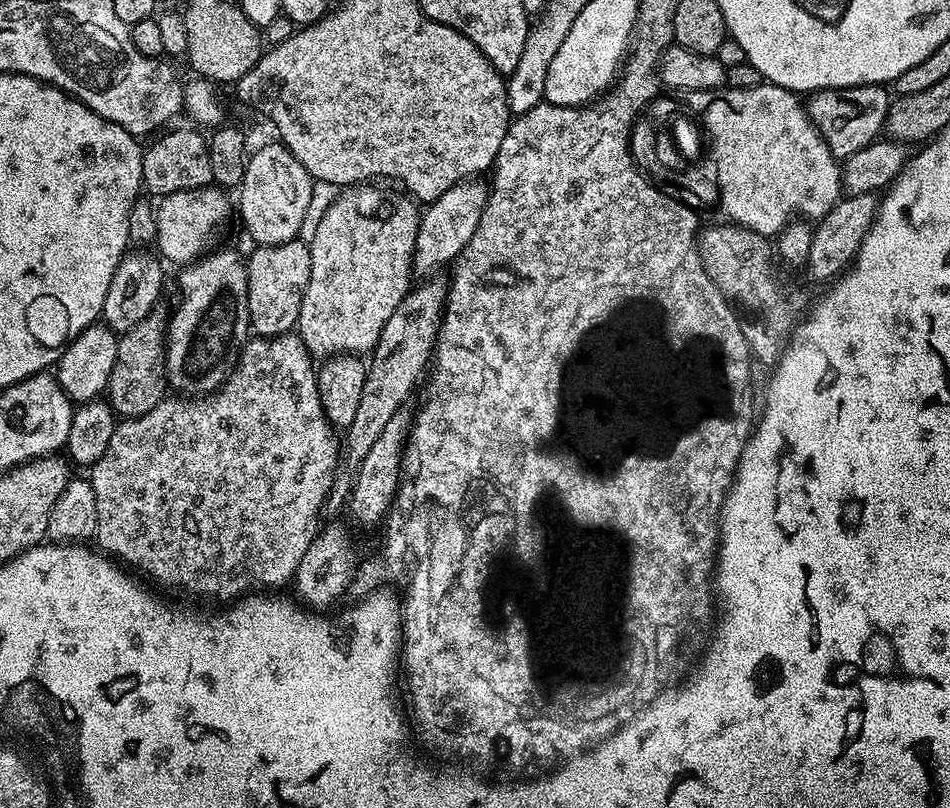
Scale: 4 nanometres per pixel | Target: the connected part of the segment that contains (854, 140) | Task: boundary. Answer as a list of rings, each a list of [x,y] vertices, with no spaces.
[[[863,84],[845,89],[827,88],[813,93],[807,99],[808,116],[837,159],[847,159],[850,154],[864,149],[881,135],[892,101],[891,95],[888,96],[886,91],[885,85]]]

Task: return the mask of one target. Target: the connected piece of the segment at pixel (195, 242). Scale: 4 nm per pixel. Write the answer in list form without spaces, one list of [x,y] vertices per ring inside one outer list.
[[[209,186],[207,188],[195,188],[194,190],[178,190],[174,194],[163,197],[155,205],[156,213],[156,242],[155,247],[159,255],[163,257],[169,265],[187,266],[194,260],[200,259],[213,247],[212,239],[220,232],[220,227],[228,220],[228,215],[233,215],[234,204],[228,201],[229,193],[219,186]]]

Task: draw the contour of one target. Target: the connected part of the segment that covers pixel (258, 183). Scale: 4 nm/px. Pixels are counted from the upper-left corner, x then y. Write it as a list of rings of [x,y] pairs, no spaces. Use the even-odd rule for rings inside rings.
[[[279,142],[264,144],[260,149],[253,151],[248,157],[248,165],[244,171],[242,182],[238,186],[240,192],[240,204],[238,200],[238,216],[244,219],[244,228],[256,239],[257,245],[281,244],[297,239],[302,226],[302,218],[306,218],[306,206],[310,206],[310,194],[313,186],[312,175],[294,158],[289,148]]]

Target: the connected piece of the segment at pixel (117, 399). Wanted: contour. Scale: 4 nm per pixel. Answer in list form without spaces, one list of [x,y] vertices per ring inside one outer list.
[[[153,310],[149,316],[142,318],[142,322],[138,322],[138,326],[119,337],[118,358],[114,358],[114,370],[110,370],[110,382],[106,389],[106,399],[117,417],[141,416],[146,414],[146,410],[154,410],[154,406],[165,399],[166,380],[161,375],[164,372],[165,343],[166,316],[160,310]]]

